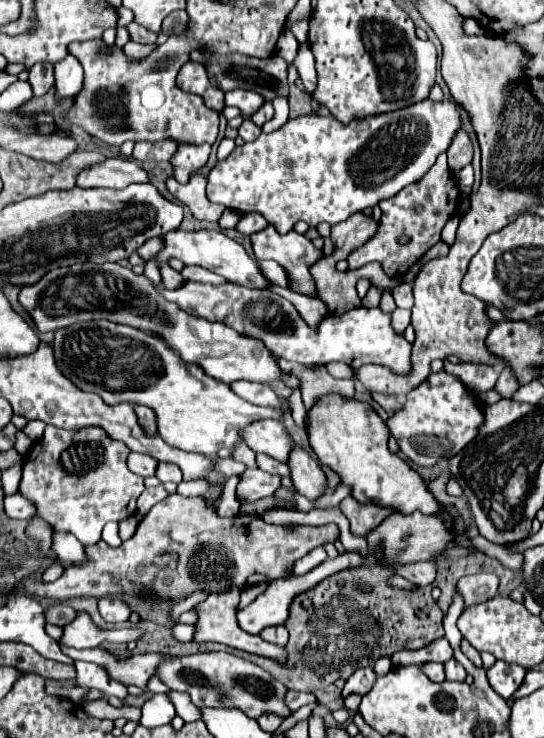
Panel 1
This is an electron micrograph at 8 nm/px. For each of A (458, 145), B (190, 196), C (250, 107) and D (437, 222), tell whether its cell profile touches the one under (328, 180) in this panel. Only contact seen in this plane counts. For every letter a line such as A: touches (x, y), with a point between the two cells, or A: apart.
A: touches (453, 139)
B: touches (207, 195)
C: apart
D: touches (415, 181)

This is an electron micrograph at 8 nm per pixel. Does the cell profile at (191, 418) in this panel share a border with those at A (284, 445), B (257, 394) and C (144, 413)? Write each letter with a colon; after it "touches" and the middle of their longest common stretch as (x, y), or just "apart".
A: touches (258, 420)
B: touches (252, 402)
C: touches (152, 411)

